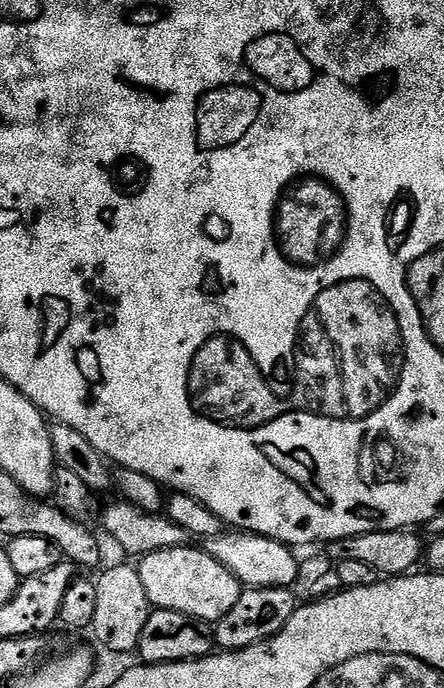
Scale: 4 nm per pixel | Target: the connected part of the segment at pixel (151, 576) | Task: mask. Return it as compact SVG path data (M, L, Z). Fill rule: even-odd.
M192 547L167 548L139 561L142 586L146 586L148 601L153 609L174 610L199 620L215 622L226 618L226 614L230 614L231 608L238 603L242 591L240 580L203 547Z

